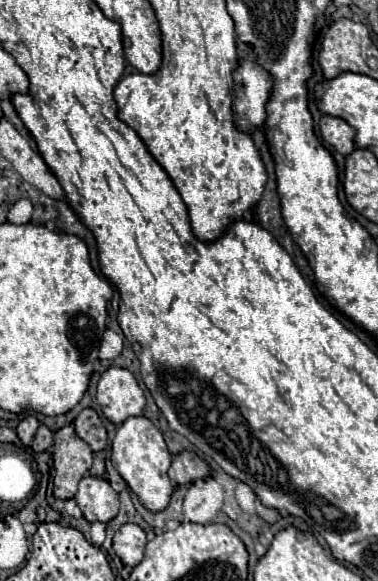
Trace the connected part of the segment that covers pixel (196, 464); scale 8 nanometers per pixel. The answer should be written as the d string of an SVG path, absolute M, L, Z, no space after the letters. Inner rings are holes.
M183 451L173 457L169 477L173 485L189 485L195 479L209 477L209 465L191 451Z

